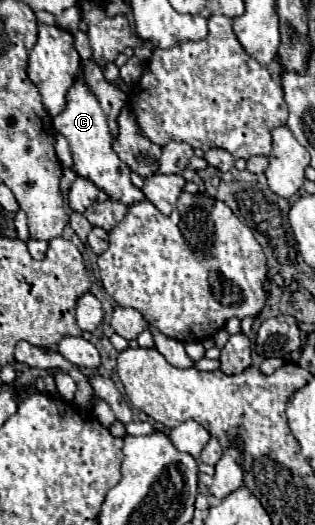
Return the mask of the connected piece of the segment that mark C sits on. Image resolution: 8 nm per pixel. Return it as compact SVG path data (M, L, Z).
M78 80L70 88L68 106L64 112L60 112L54 118L54 128L56 128L56 132L60 132L68 140L72 160L74 160L74 170L78 176L88 178L94 186L98 186L98 190L106 192L110 196L110 200L118 200L126 206L132 206L132 204L142 202L146 198L144 192L130 182L128 164L124 164L112 148L112 134L108 130L106 114L100 108L96 96L90 92L90 88L82 80Z

